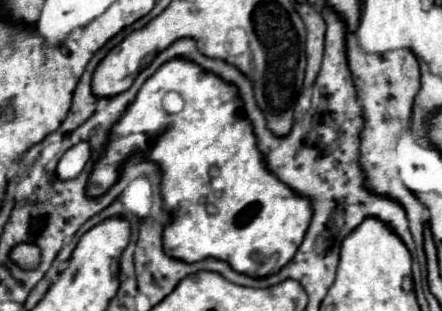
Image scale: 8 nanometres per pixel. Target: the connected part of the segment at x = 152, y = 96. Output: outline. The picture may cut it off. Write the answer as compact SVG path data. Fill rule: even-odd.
M170 60L170 64L162 64L162 68L158 68L158 72L154 72L154 76L142 84L138 90L138 100L134 98L122 118L112 126L106 148L88 176L86 196L98 198L106 194L120 178L124 164L132 156L142 154L146 160L158 164L162 174L162 204L172 218L162 232L166 256L182 262L216 258L228 262L232 270L256 278L280 272L294 258L298 246L304 240L306 224L310 224L310 200L294 196L286 184L274 180L274 176L266 172L266 164L262 164L262 156L258 156L258 148L254 148L250 124L246 124L246 118L240 110L242 104L238 104L234 88L218 80L218 76L210 72L202 74L202 70L188 60ZM170 90L184 98L184 108L178 114L168 114L162 108L162 98Z

